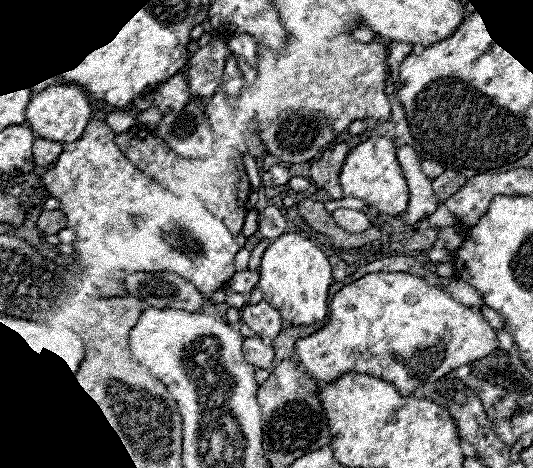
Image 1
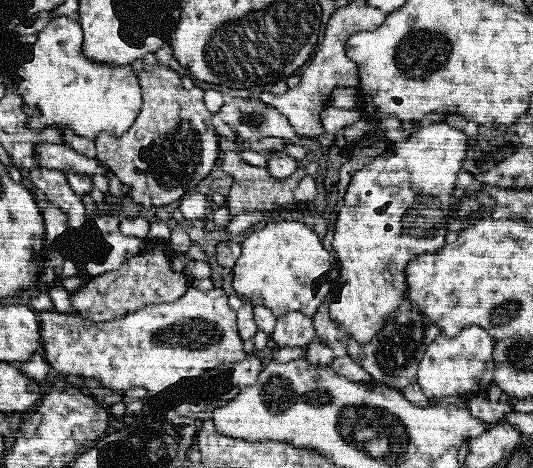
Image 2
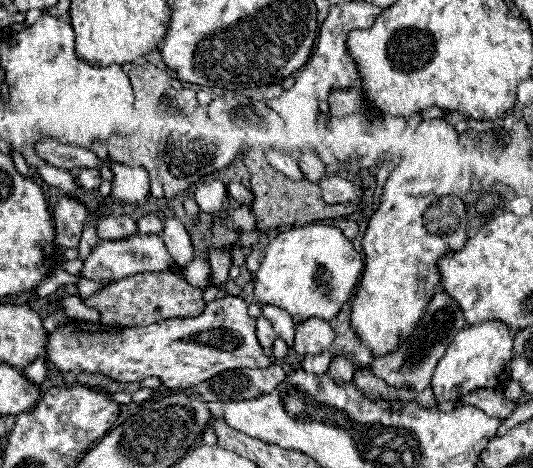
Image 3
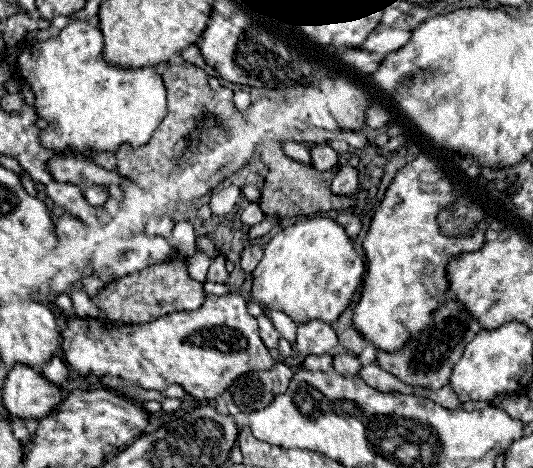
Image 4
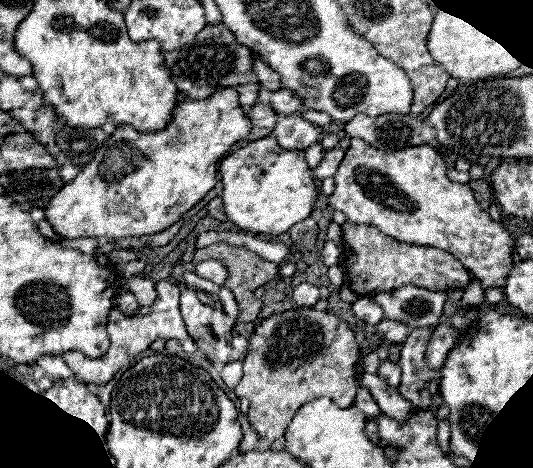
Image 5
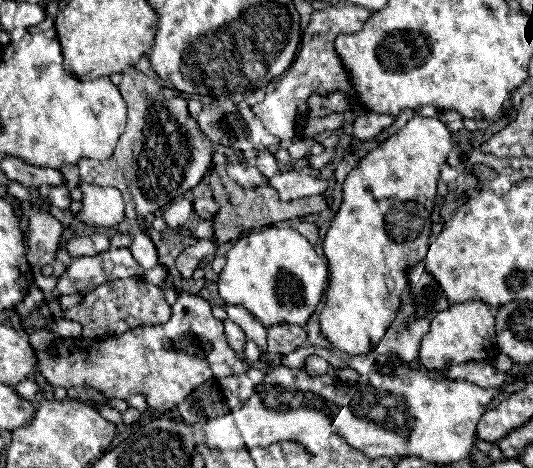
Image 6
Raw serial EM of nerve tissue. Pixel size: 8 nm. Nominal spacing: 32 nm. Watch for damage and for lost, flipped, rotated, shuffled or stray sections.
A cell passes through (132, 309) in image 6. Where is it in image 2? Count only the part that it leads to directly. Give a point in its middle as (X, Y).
(147, 278)

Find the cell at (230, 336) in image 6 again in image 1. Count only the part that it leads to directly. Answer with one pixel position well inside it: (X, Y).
(245, 282)

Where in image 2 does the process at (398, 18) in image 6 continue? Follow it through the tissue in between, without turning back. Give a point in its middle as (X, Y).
(460, 47)

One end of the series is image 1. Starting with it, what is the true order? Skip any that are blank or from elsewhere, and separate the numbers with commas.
1, 5, 2, 4, 3, 6

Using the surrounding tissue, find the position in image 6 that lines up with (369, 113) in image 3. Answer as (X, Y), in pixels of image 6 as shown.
(350, 112)

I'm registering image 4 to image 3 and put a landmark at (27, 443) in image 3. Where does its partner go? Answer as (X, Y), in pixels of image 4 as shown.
(50, 445)

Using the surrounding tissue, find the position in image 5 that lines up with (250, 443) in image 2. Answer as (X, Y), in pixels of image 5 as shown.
(399, 65)

